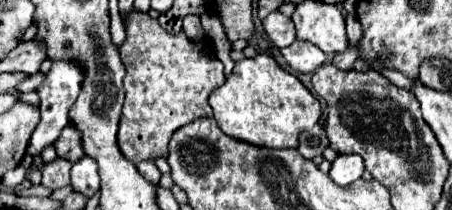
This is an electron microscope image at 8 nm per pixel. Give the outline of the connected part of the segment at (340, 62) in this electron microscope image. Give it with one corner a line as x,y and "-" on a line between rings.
348,47
348,53
336,55
336,57
332,59
332,63
334,63
338,69
350,71
350,69
352,69
352,65
354,65
354,59
356,59
356,49
354,49
354,47

